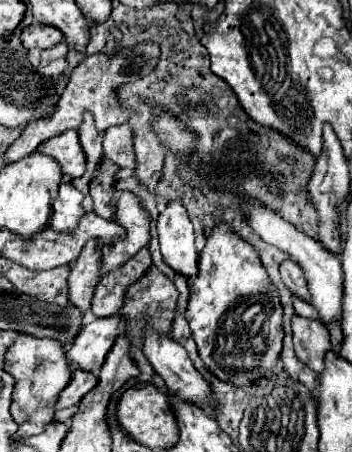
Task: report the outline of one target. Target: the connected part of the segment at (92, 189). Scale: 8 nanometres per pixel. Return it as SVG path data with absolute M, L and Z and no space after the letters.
M103 157L103 161L99 161L99 165L93 171L93 179L89 183L89 193L93 199L93 213L97 213L103 219L111 219L113 211L111 211L111 199L115 193L115 173L119 171L119 165L107 161L107 157Z

